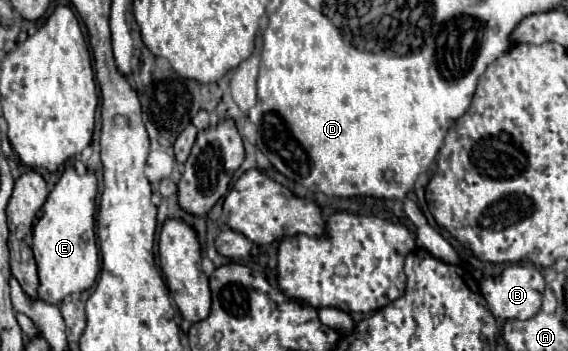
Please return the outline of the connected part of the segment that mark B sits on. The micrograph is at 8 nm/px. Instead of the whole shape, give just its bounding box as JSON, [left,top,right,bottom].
[480,264,546,320]

